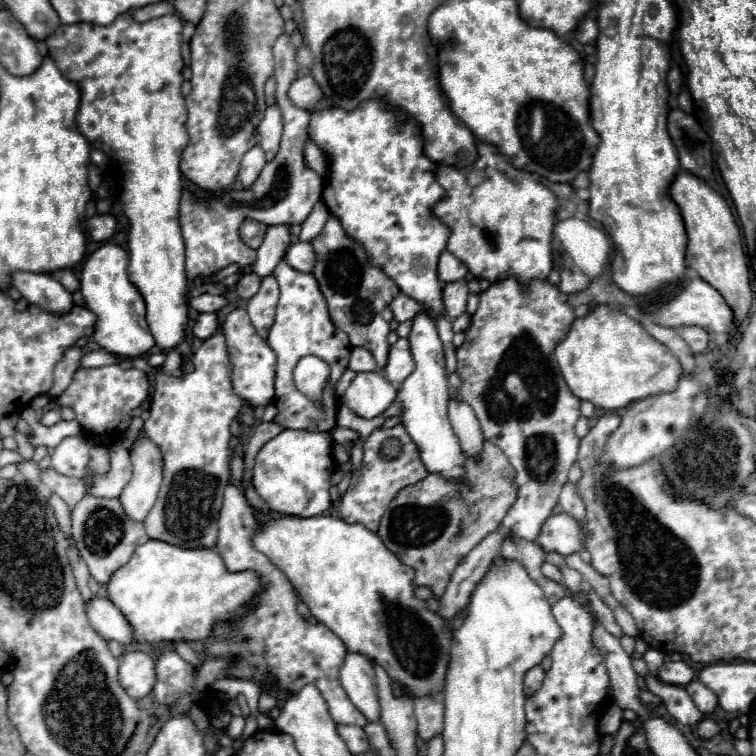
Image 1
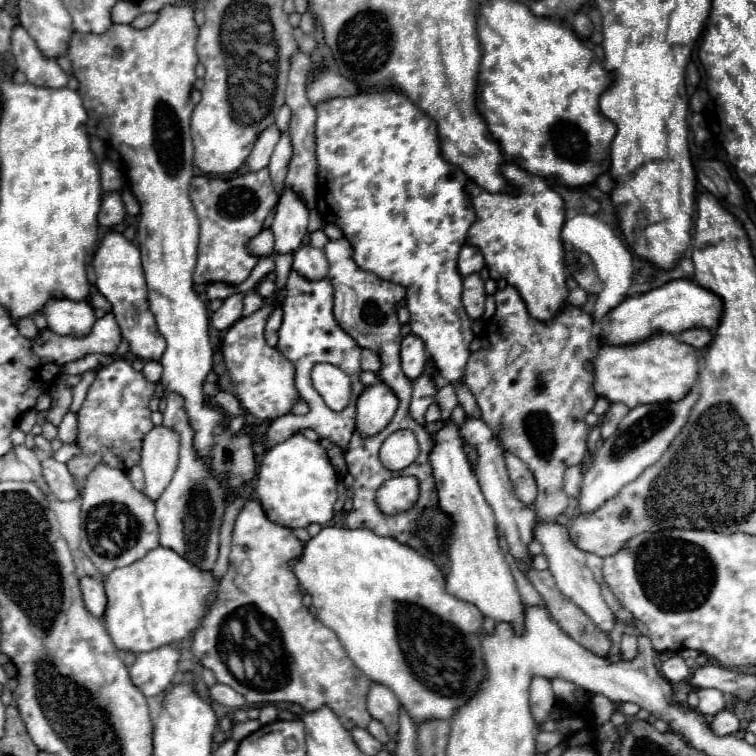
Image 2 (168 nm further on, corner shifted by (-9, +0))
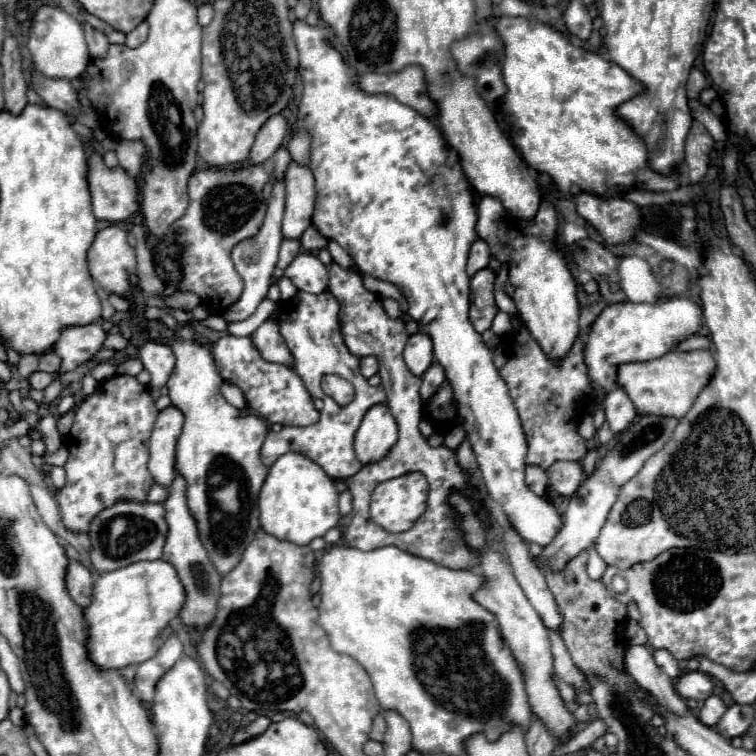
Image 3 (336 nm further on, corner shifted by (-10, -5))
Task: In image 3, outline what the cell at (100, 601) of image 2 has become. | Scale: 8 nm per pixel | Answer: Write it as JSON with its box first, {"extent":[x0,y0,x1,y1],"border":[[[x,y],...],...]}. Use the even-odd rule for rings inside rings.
{"extent":[66,561,94,607],"border":[[[70,561],[68,573],[66,573],[66,585],[72,595],[72,599],[80,607],[88,607],[92,603],[92,591],[94,591],[94,577],[92,573],[78,561]]]}

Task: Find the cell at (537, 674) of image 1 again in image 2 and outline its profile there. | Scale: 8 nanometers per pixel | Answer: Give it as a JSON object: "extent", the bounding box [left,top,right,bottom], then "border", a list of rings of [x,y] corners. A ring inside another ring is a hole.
{"extent":[529,678,557,726],"border":[[[533,678],[529,686],[529,704],[531,704],[531,714],[535,718],[535,724],[541,726],[549,712],[555,708],[557,698],[553,694],[551,682],[547,678]]]}

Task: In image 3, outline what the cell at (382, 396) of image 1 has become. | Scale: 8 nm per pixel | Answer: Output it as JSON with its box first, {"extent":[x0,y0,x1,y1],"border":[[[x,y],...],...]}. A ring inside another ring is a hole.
{"extent":[354,405,398,465],"border":[[[374,405],[366,411],[354,439],[354,451],[362,465],[380,461],[398,439],[396,419],[388,405]]]}

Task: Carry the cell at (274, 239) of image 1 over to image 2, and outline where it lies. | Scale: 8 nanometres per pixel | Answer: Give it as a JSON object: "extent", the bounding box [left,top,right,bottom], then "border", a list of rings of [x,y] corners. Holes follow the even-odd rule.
{"extent":[271,188,309,254],"border":[[[287,188],[277,204],[277,214],[271,224],[275,234],[275,254],[295,252],[307,234],[309,208],[297,192]]]}

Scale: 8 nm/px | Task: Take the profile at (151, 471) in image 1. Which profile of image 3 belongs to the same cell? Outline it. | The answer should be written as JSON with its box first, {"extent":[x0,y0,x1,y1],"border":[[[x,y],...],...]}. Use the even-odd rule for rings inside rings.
{"extent":[148,405,184,487],"border":[[[170,405],[160,411],[150,437],[150,461],[148,471],[156,485],[168,487],[176,477],[176,445],[184,425],[182,413]]]}

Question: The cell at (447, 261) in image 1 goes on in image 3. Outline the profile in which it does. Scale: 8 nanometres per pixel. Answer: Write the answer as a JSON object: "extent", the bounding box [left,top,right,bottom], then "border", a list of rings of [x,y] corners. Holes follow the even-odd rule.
{"extent":[468,239,490,277],"border":[[[476,239],[472,249],[470,249],[470,257],[468,257],[468,277],[472,277],[474,273],[478,273],[480,269],[486,269],[488,267],[488,261],[490,261],[490,249],[486,245],[486,241],[482,239]]]}

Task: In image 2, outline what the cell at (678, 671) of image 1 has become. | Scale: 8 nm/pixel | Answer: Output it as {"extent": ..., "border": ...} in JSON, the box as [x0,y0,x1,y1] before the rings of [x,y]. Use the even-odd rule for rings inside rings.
{"extent":[661,656,691,682],"border":[[[673,656],[669,660],[663,662],[661,666],[661,674],[669,680],[669,682],[681,682],[681,680],[687,680],[691,676],[691,668],[687,666],[687,662],[681,658],[681,656]]]}

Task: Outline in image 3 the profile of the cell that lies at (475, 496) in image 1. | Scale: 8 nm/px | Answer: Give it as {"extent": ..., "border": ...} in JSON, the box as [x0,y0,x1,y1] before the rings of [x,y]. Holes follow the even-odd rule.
{"extent":[526,467,548,495],"border":[[[526,467],[526,483],[528,483],[530,491],[534,491],[536,495],[544,495],[544,491],[548,487],[546,471],[540,467]]]}

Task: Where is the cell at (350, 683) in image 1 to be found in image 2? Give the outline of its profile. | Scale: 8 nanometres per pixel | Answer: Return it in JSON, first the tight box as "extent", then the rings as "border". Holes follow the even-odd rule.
{"extent":[367,684,401,738],"border":[[[373,684],[373,686],[371,686],[371,692],[369,692],[369,696],[367,696],[369,714],[371,714],[375,720],[379,720],[379,722],[385,724],[385,728],[387,728],[387,732],[389,732],[391,738],[397,736],[399,706],[401,706],[401,704],[399,704],[397,696],[395,696],[389,688],[385,688],[385,686],[381,686],[381,684]]]}

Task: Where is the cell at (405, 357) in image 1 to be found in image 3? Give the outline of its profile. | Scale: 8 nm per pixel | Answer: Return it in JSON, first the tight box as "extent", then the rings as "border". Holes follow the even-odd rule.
{"extent":[404,333,434,377],"border":[[[414,333],[404,349],[404,361],[412,375],[422,377],[422,373],[434,363],[432,355],[432,341],[424,333]]]}

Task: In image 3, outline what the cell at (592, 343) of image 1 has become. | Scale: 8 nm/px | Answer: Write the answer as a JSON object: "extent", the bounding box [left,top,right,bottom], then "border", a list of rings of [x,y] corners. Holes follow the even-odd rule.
{"extent":[616,351,714,419],"border":[[[668,351],[666,355],[646,363],[622,363],[618,365],[616,383],[628,393],[636,411],[642,415],[668,415],[682,419],[694,397],[702,391],[706,381],[714,373],[714,357],[710,351]]]}

